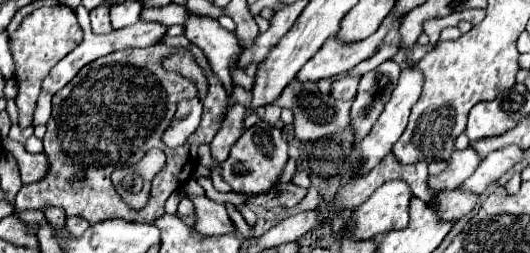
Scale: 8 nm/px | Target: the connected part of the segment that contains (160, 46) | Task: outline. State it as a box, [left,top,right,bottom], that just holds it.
[17,35,227,225]

